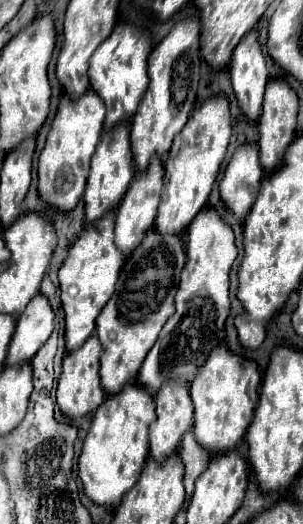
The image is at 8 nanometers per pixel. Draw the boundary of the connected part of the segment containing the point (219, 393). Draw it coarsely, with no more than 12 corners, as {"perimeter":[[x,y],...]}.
{"perimeter":[[217,345],[195,375],[195,439],[231,451],[259,399],[255,361]]}

